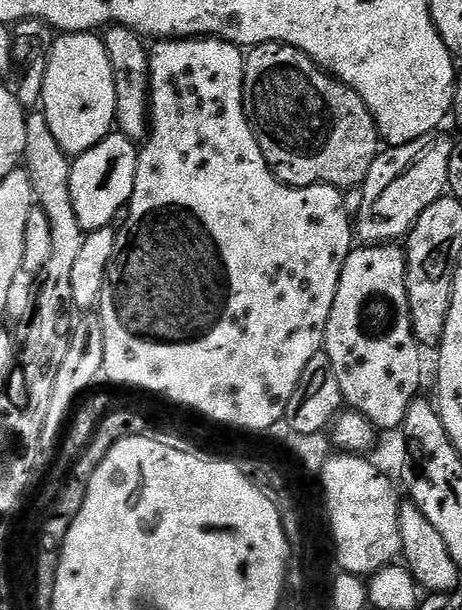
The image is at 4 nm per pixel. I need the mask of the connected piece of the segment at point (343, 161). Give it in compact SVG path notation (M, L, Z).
M265 42L245 55L244 97L250 127L270 170L287 186L336 186L345 192L361 187L380 153L372 112L356 91L326 73L307 54L282 42Z

